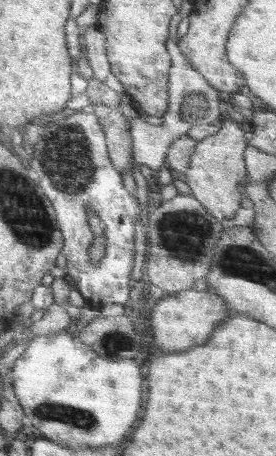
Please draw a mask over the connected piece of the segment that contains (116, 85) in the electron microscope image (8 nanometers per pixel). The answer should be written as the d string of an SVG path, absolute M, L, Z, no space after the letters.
M98 25L88 27L86 35L86 55L94 67L96 77L104 84L117 91L127 94L123 82L115 75L110 57L108 56L108 37Z

